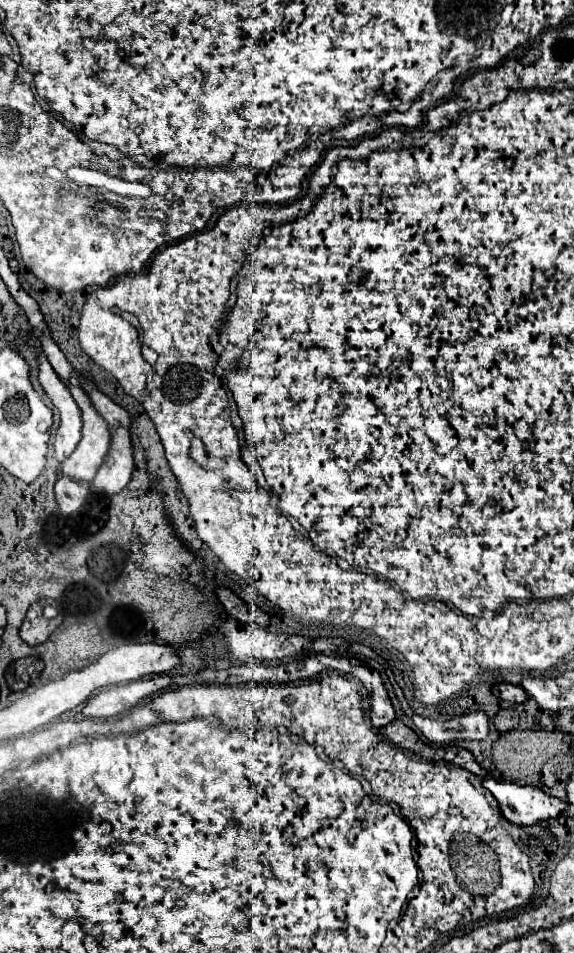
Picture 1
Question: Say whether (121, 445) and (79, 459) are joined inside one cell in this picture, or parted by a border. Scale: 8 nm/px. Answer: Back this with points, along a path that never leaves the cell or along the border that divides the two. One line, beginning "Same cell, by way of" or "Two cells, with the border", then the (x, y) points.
Two cells, with the border (99, 469), (101, 468), (102, 462), (104, 461), (105, 455), (109, 452), (109, 449)

